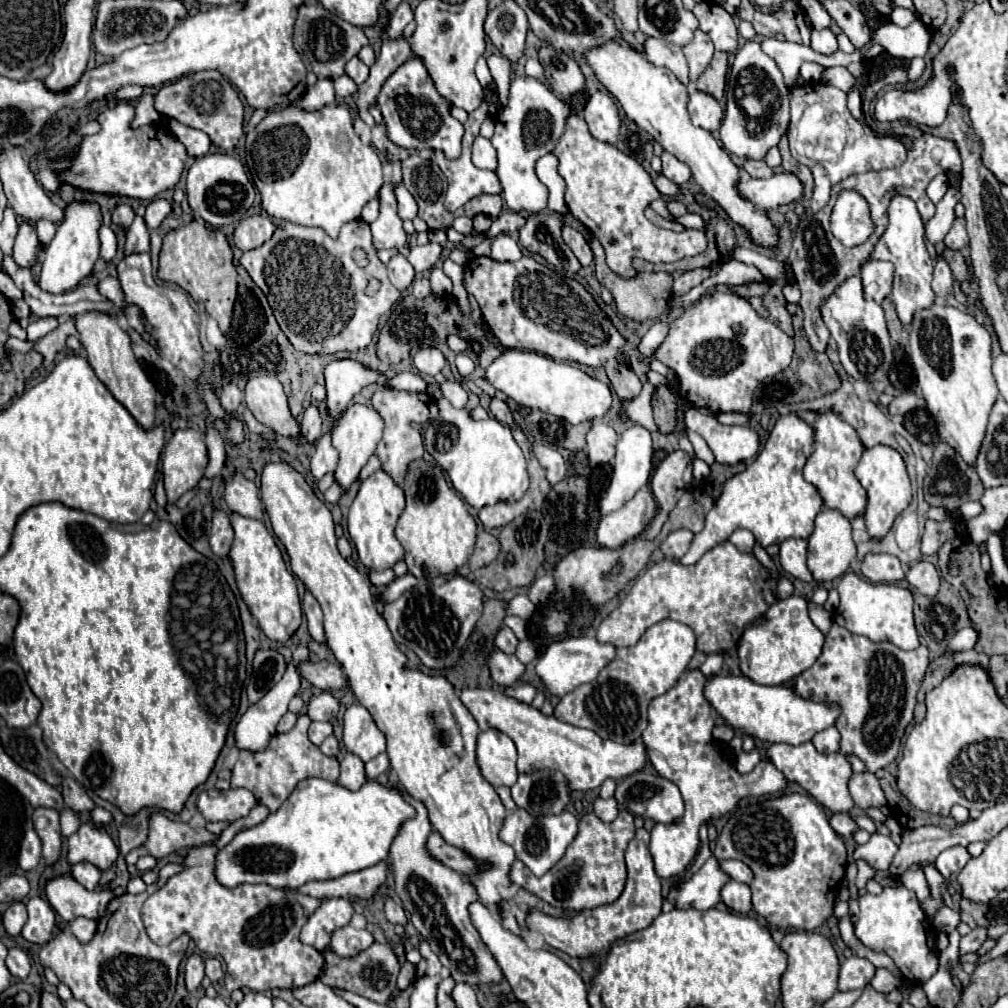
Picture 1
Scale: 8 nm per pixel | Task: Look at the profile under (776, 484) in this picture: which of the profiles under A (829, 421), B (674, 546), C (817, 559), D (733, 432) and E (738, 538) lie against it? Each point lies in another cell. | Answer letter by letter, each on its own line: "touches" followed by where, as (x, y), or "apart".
A: touches (806, 462)
B: touches (688, 548)
C: touches (814, 522)
D: touches (756, 454)
E: touches (746, 529)

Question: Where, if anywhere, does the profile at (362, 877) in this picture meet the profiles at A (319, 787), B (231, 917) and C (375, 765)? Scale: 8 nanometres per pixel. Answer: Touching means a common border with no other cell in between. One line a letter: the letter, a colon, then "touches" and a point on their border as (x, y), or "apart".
A: touches (340, 875)
B: touches (307, 895)
C: apart

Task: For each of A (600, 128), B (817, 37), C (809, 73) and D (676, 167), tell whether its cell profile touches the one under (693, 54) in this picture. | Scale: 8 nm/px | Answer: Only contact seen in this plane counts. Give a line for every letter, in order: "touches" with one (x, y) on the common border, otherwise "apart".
A: apart
B: apart
C: apart
D: apart

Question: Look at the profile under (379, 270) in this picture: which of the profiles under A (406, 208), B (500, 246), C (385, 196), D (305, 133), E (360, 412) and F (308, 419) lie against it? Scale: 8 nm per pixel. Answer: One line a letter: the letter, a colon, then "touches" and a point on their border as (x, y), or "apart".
A: apart
B: apart
C: touches (371, 237)
D: touches (318, 226)
E: apart
F: apart

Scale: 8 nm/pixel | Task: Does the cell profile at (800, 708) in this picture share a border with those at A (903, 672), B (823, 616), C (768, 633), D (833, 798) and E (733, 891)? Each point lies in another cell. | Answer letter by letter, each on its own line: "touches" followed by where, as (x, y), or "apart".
A: touches (818, 700)
B: apart
C: touches (763, 683)
D: touches (789, 743)
E: apart

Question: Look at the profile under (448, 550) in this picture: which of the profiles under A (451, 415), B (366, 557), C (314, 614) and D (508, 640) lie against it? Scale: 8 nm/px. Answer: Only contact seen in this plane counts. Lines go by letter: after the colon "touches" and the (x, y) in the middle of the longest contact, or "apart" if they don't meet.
A: touches (451, 486)
B: touches (398, 520)
C: apart
D: apart

